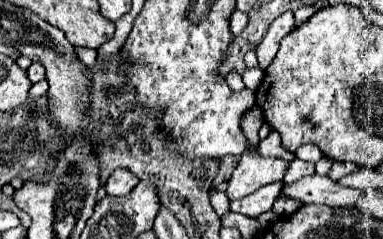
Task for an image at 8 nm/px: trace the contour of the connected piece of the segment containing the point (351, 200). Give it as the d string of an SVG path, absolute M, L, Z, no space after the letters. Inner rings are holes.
M308 176L306 180L298 180L296 184L284 186L282 190L290 198L298 198L302 204L326 204L326 206L350 206L354 208L358 200L366 194L356 188L340 186L338 182L332 182L326 176Z

